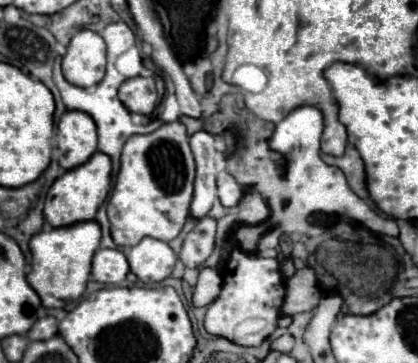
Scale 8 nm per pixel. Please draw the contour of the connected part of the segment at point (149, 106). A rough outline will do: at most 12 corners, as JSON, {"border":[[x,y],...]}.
{"border":[[132,77],[120,85],[120,101],[132,113],[152,113],[152,77]]}

